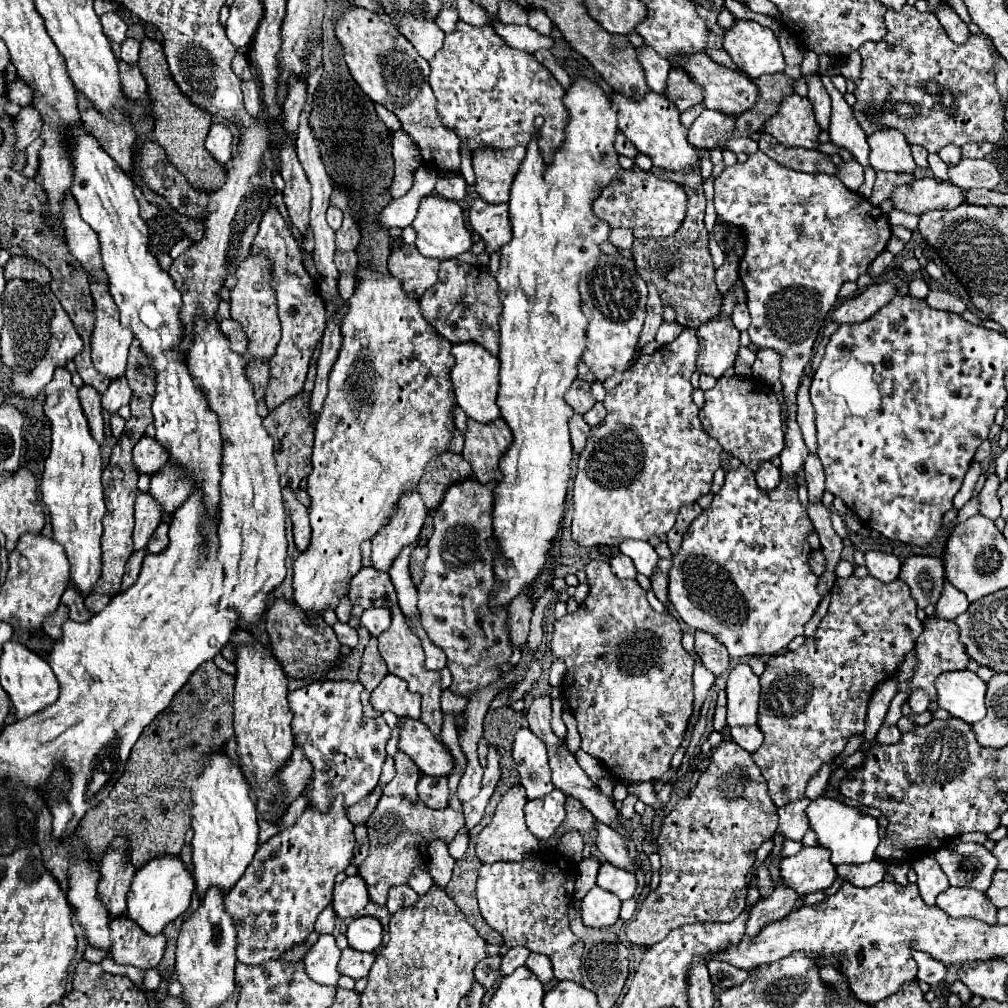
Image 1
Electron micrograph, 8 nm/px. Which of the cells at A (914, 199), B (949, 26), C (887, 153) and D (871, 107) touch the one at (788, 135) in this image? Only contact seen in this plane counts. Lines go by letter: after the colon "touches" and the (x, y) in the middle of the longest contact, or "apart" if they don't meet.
A: apart
B: apart
C: apart
D: apart

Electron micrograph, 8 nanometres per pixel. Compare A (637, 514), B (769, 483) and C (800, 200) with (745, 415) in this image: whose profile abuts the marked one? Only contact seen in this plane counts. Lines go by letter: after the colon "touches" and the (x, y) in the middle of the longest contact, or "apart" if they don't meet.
A: touches (706, 432)
B: touches (761, 462)
C: touches (784, 431)

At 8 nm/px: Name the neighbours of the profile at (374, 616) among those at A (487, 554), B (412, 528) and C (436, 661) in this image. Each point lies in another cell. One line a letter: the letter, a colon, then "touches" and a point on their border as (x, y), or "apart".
A: apart
B: apart
C: apart

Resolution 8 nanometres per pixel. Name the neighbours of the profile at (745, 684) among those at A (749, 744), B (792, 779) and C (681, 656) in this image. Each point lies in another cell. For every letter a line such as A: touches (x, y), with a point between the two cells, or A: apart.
A: touches (743, 725)
B: touches (758, 700)
C: apart

